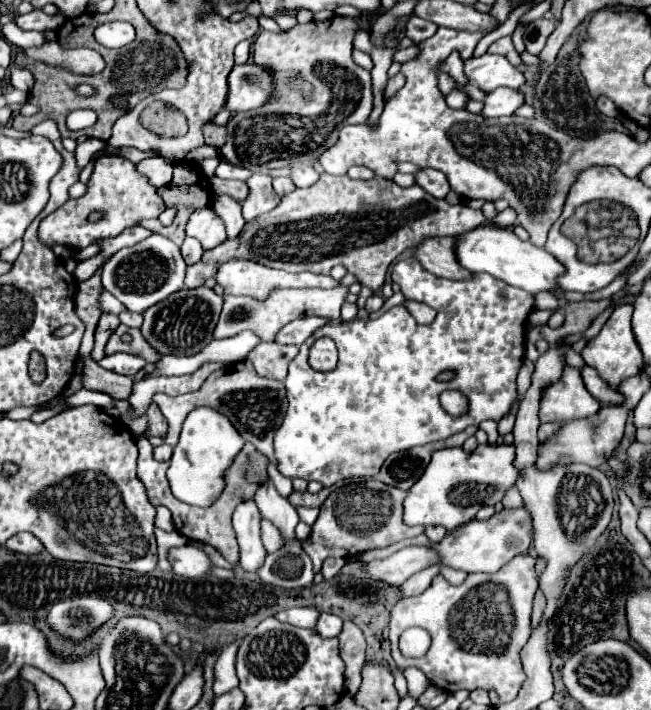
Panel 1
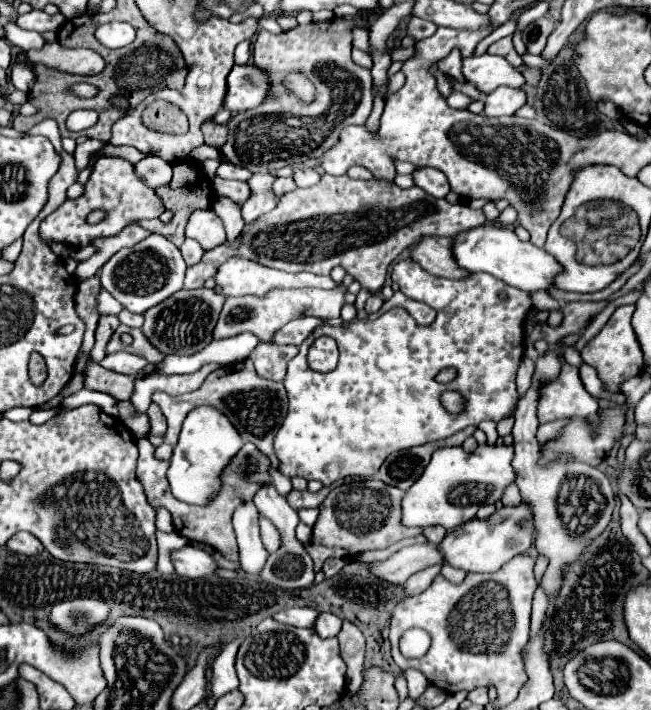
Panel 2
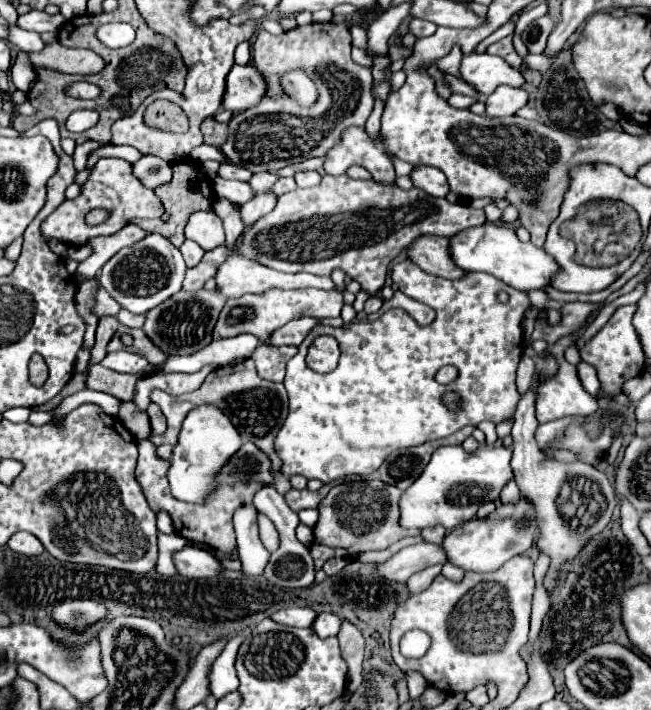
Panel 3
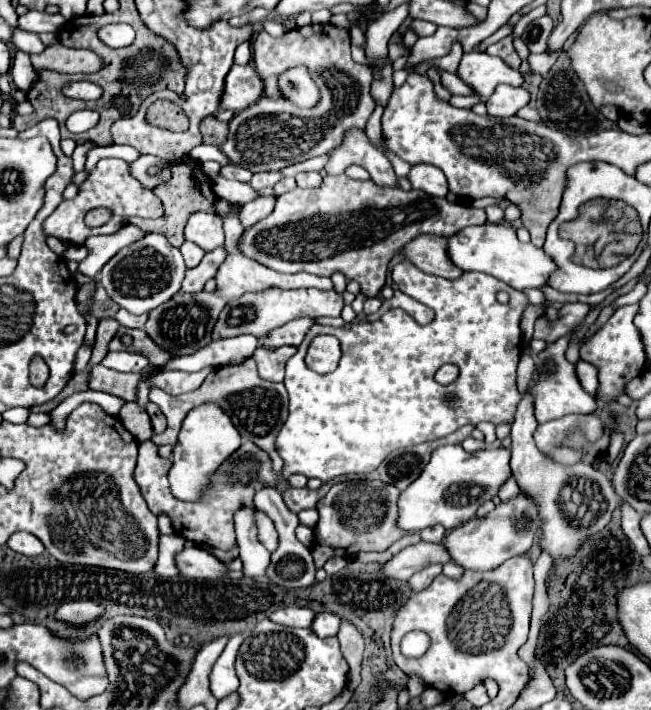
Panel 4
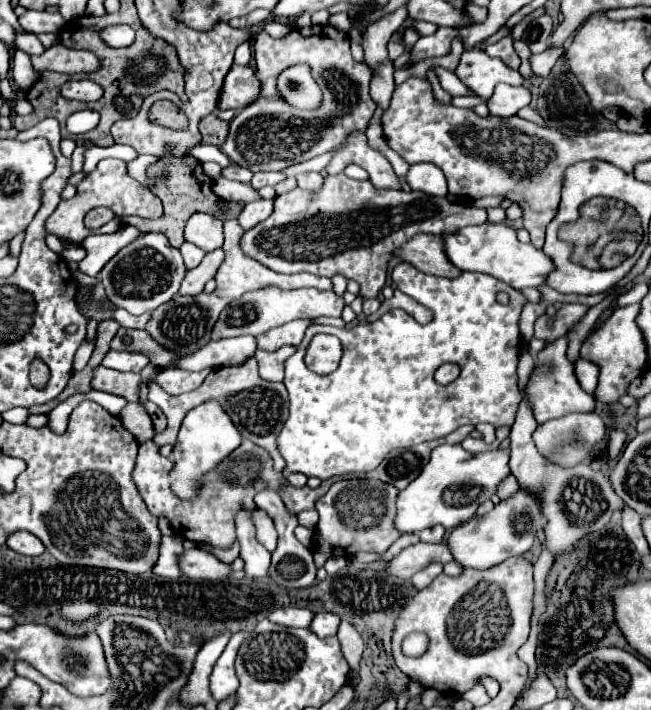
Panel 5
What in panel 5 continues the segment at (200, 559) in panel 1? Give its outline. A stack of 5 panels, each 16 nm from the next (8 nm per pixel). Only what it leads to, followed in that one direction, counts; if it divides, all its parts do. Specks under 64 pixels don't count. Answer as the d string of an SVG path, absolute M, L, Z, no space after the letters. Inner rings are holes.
M200 548L186 550L180 558L180 566L184 576L200 580L226 580L232 574L230 564L224 564L222 560Z

